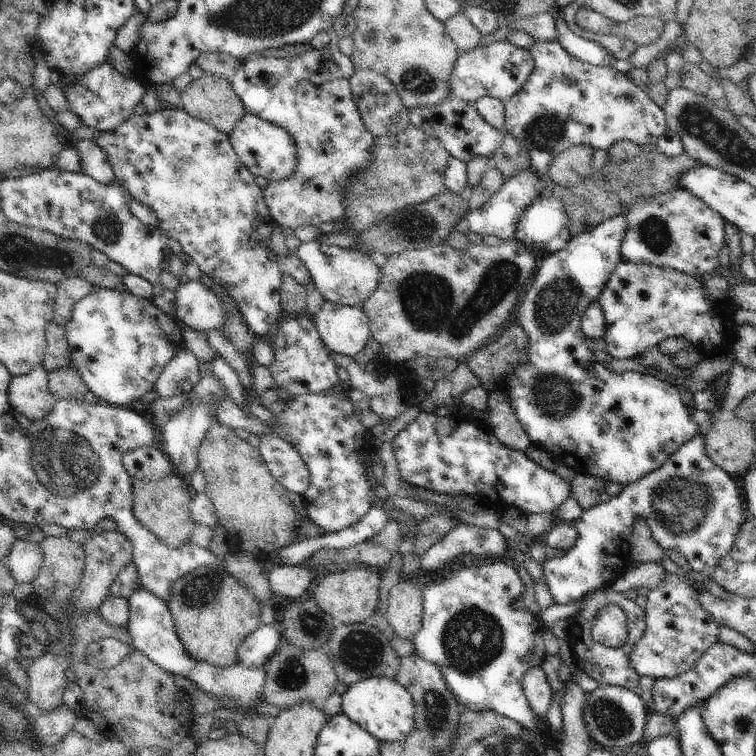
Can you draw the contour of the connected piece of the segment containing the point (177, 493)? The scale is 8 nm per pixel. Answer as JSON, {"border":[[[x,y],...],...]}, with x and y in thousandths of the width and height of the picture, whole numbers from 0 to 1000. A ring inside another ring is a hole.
{"border":[[[222,627],[220,632],[206,638],[190,635],[175,651],[175,659],[177,659],[175,680],[189,697],[204,704],[213,718],[225,725],[241,724],[251,716],[259,696],[251,685],[255,655],[257,651],[249,638],[231,627]]]}

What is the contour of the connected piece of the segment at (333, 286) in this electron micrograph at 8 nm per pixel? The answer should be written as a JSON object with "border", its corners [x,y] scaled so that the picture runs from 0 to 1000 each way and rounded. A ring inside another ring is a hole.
{"border":[[[418,316],[397,323],[397,328],[390,331],[390,335],[413,362],[417,378],[426,389],[426,394],[439,402],[478,406],[500,381],[504,347],[496,340],[489,341],[481,333],[423,323]]]}

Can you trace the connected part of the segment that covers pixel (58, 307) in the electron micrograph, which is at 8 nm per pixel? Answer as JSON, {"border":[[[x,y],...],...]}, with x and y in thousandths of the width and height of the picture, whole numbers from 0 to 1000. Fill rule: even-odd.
{"border":[[[90,366],[74,377],[74,394],[71,397],[71,418],[69,425],[79,431],[93,423],[95,410],[104,397],[124,384],[123,376],[104,366]]]}

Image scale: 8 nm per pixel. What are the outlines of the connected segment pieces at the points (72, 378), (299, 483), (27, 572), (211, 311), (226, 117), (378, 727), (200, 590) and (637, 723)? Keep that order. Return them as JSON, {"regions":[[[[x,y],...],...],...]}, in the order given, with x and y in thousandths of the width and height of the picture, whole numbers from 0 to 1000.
{"regions":[[[[79,487],[63,493],[63,516],[73,532],[81,529],[115,530],[116,533],[132,532],[115,511],[98,487]]],[[[344,574],[343,598],[357,627],[382,649],[401,655],[410,640],[407,616],[389,590],[362,574]]],[[[33,712],[24,713],[17,720],[11,734],[11,751],[24,772],[45,770],[56,746],[56,728],[50,718]]],[[[263,370],[237,376],[230,397],[238,399],[233,405],[237,414],[250,418],[257,430],[267,434],[269,439],[296,431],[299,410],[291,394],[280,384],[271,381]]],[[[271,97],[266,103],[255,107],[238,122],[241,143],[262,159],[270,159],[280,164],[286,172],[304,180],[310,175],[312,164],[325,153],[325,146],[320,134],[310,122],[303,104],[296,101]]],[[[489,896],[462,907],[451,921],[451,943],[475,958],[503,981],[532,981],[548,963],[549,931],[545,919],[524,899]]],[[[262,749],[233,767],[221,803],[230,815],[233,839],[251,870],[288,884],[315,877],[315,857],[347,825],[341,792],[323,772],[288,749]]],[[[802,906],[791,909],[778,921],[771,948],[782,979],[795,984],[803,993],[844,988],[860,942],[847,917],[819,907]]]]}

